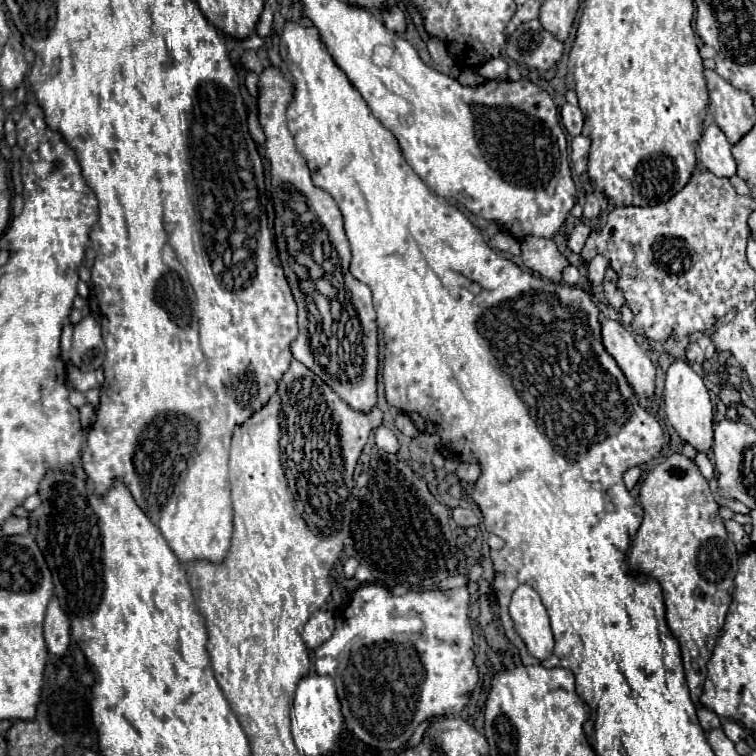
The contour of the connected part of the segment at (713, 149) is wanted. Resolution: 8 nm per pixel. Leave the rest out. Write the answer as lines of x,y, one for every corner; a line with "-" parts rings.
711,123
698,144
697,157
705,169
715,173
717,177
733,177
735,175
735,159
731,155
731,145
721,133
721,129

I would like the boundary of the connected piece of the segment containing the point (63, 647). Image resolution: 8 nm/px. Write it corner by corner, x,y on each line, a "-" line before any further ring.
57,597
51,599
45,615
45,643
47,649
55,655
63,655
69,649
71,641
71,621
61,609

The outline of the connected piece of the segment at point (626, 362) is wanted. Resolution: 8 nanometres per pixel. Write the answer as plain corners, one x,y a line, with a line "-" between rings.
601,319
601,341
605,351
617,361
633,391
639,397
653,395
655,389
655,365
647,357
647,351
637,345
633,335
613,319

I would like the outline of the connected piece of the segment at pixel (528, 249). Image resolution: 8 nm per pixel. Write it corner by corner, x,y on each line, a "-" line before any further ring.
527,237
525,241
521,241
521,253
523,253
523,263
531,271
555,283
561,283
563,269
571,265
571,261
557,249
553,239

